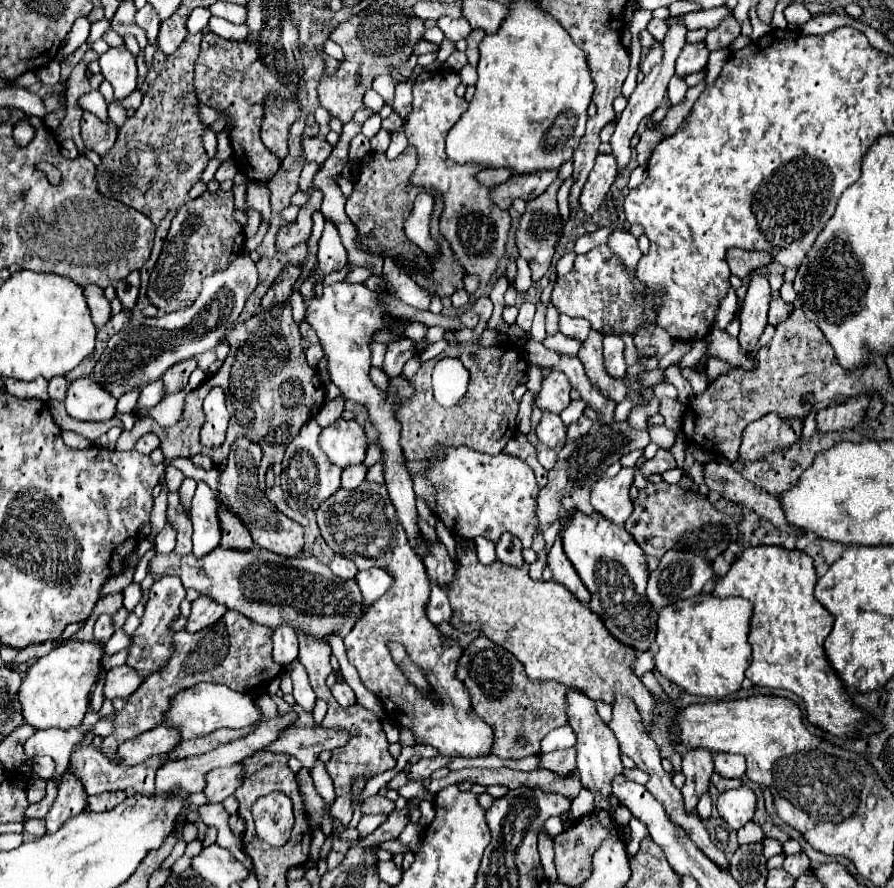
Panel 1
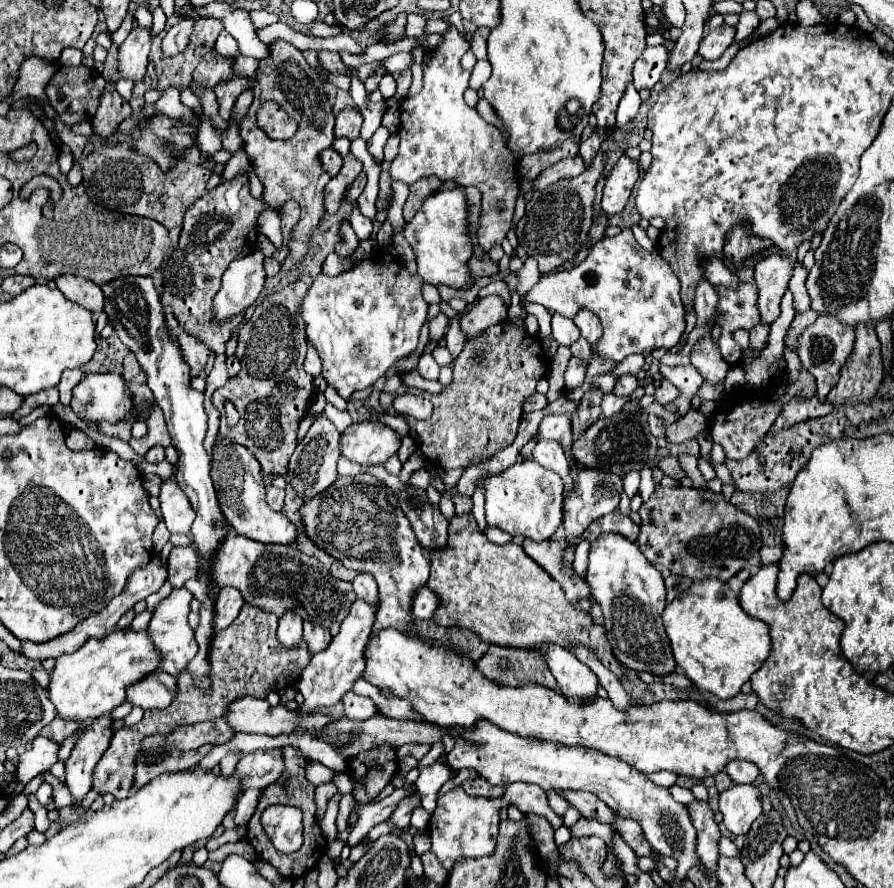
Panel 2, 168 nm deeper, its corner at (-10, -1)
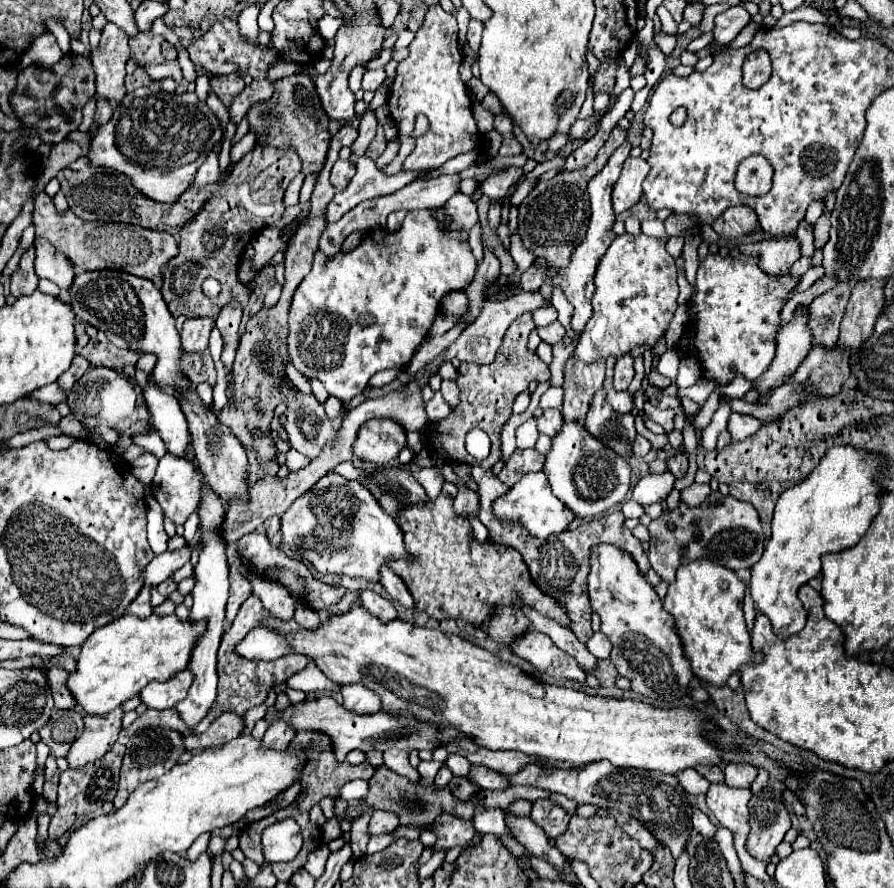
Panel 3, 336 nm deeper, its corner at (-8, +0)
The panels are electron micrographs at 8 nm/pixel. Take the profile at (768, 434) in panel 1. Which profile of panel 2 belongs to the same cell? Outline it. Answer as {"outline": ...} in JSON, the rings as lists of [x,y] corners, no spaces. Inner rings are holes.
{"outline":[[[812,395],[808,397],[808,401],[788,401],[784,405],[784,409],[780,411],[778,419],[774,421],[770,433],[776,433],[784,427],[790,427],[794,423],[800,423],[800,421],[806,421],[806,419],[814,419],[814,417],[824,417],[828,413],[832,413],[834,405],[830,401],[820,401],[818,395]]]}

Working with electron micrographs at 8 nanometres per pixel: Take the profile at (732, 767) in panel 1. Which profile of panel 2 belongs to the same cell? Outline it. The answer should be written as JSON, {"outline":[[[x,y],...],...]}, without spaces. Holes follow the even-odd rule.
{"outline":[[[732,761],[726,765],[726,773],[734,783],[754,783],[760,769],[756,769],[756,765],[748,761]]]}

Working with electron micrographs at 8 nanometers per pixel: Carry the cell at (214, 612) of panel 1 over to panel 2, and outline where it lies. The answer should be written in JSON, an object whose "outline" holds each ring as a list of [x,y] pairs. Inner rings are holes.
{"outline":[[[222,587],[218,591],[218,595],[216,595],[216,617],[214,617],[216,631],[226,629],[238,617],[238,613],[240,613],[238,611],[238,599],[240,599],[240,609],[242,609],[244,599],[234,587]]]}

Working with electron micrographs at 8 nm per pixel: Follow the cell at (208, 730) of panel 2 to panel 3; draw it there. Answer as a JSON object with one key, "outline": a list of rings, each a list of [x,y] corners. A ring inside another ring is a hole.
{"outline":[[[226,712],[218,716],[206,732],[184,736],[184,746],[186,750],[192,750],[192,752],[198,752],[202,748],[224,746],[226,742],[234,740],[242,732],[242,728],[244,728],[242,716],[234,716],[234,712]]]}

